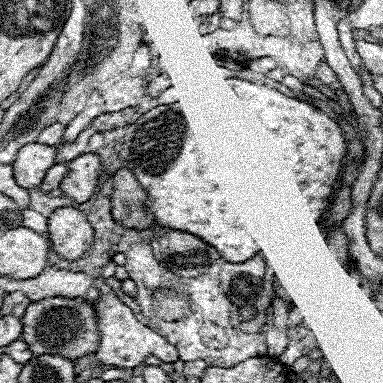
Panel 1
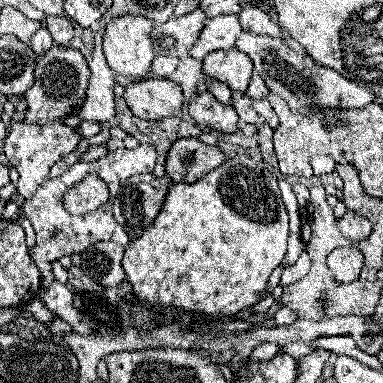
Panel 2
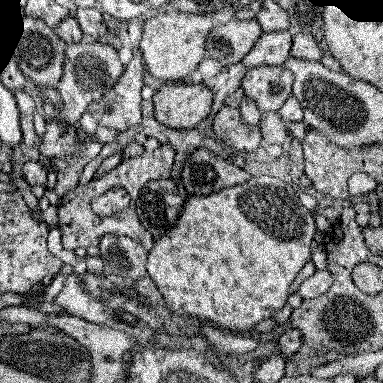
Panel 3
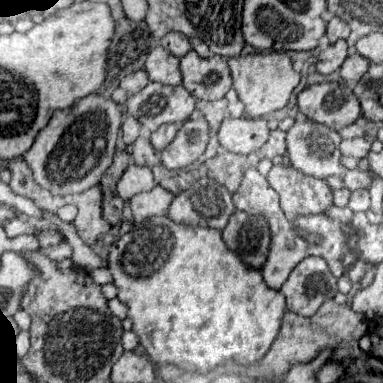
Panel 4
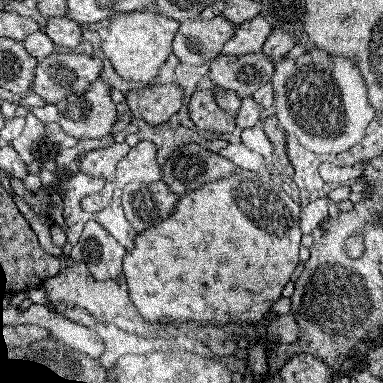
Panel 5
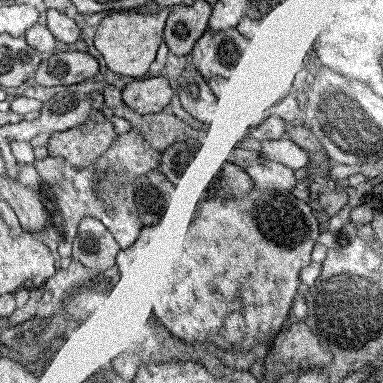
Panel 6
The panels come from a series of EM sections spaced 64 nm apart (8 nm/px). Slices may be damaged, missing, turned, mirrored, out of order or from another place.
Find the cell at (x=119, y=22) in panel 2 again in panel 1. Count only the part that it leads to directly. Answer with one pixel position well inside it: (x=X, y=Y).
(x=20, y=252)

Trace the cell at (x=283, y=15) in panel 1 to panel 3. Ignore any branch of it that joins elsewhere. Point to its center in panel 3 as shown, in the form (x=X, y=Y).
(x=370, y=280)

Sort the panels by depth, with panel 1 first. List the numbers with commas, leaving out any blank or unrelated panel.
1, 2, 3, 5, 4, 6

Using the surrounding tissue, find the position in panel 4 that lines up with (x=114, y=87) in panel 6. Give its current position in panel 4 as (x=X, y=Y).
(x=277, y=125)

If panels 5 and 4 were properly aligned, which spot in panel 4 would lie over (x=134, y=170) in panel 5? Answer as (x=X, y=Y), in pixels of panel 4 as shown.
(x=262, y=199)

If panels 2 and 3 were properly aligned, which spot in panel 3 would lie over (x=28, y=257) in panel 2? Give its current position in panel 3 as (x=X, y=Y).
(x=46, y=251)

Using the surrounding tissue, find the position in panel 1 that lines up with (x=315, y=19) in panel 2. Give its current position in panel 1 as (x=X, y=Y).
(x=0, y=64)

